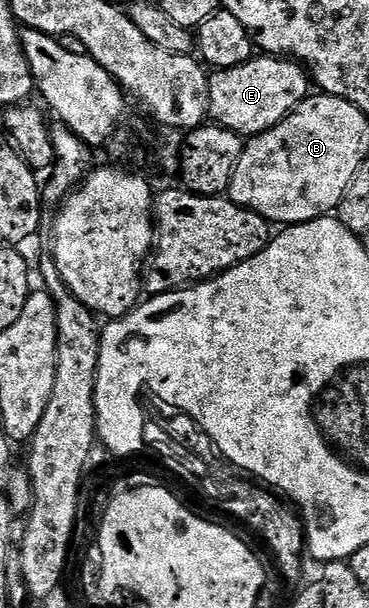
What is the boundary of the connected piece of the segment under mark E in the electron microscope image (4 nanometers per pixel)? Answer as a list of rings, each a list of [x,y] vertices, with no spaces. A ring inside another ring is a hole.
[[[269,54],[255,55],[246,64],[224,68],[210,76],[208,102],[209,119],[238,133],[243,138],[253,138],[266,132],[293,112],[297,104],[311,95],[312,81],[305,68],[293,58]]]

